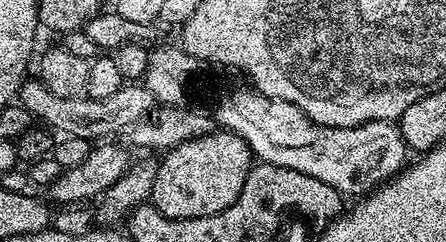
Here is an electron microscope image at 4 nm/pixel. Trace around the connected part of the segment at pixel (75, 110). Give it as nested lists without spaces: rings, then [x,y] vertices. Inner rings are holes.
[[[28,78],[20,86],[18,104],[37,121],[43,122],[57,133],[60,131],[65,137],[77,136],[91,142],[100,142],[105,138],[115,137],[112,135],[123,128],[128,130],[141,123],[147,117],[144,115],[153,111],[154,99],[150,90],[140,82],[124,82],[121,88],[108,98],[95,100],[87,94],[62,98],[58,94],[50,94],[50,90],[40,79]]]

